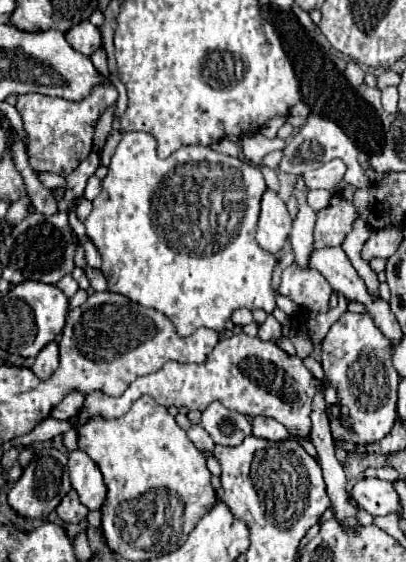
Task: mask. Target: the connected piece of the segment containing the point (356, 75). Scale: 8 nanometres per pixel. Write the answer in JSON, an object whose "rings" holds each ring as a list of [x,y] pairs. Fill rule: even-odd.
{"rings":[[[349,63],[347,69],[345,69],[345,77],[347,81],[355,87],[355,85],[361,85],[363,83],[363,69],[357,65],[357,63]]]}

